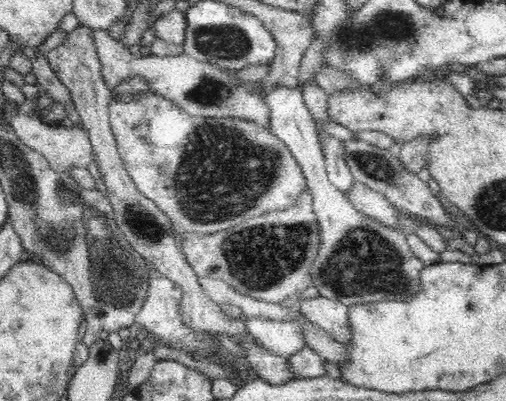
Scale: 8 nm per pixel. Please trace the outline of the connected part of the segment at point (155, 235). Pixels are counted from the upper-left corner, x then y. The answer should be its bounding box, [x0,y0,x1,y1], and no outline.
[47,25,296,384]

